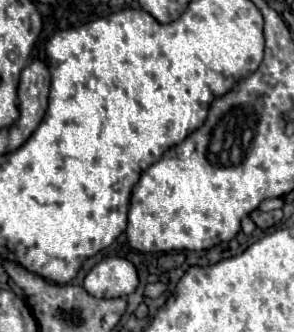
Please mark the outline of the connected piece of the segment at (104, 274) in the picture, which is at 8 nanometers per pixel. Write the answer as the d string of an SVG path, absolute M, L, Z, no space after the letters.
M106 257L90 269L84 279L84 289L94 297L126 297L138 283L138 273L132 261Z

